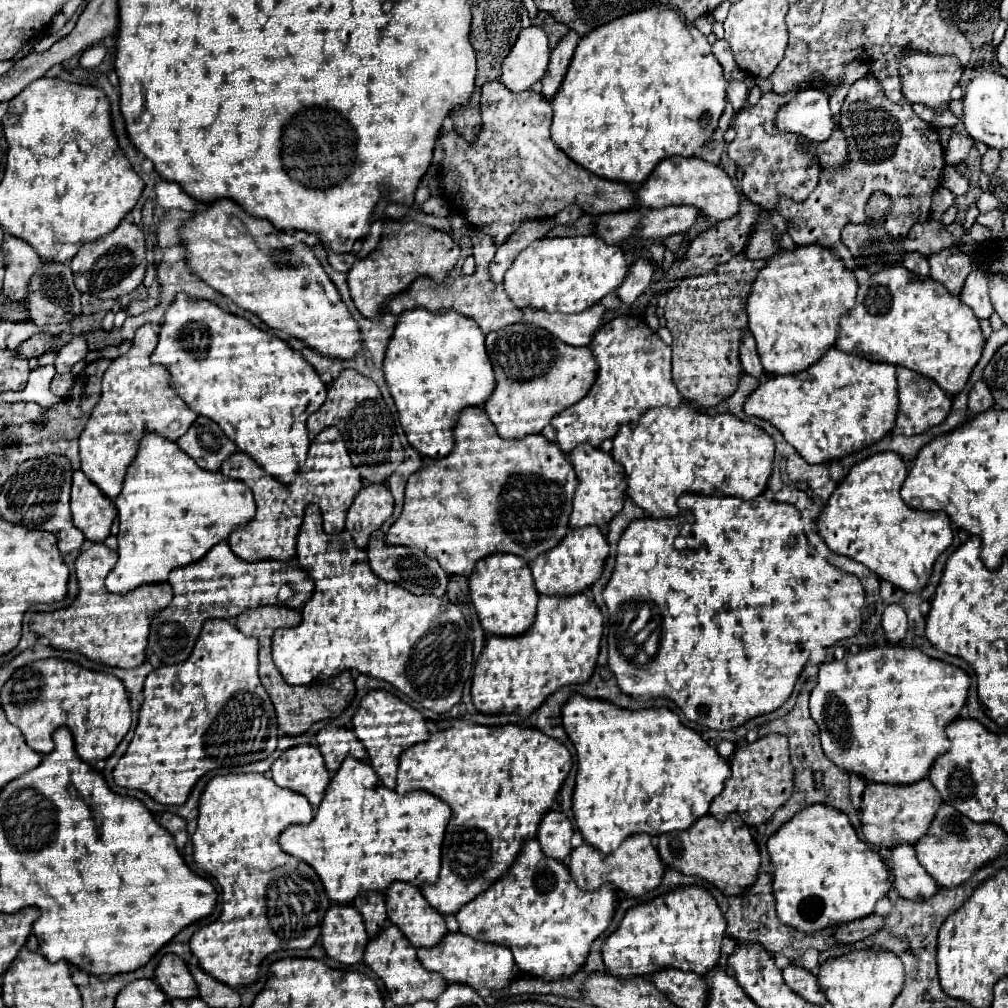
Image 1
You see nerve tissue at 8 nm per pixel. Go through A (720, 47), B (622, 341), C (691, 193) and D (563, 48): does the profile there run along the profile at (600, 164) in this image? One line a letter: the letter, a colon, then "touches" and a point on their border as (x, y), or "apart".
A: touches (719, 62)
B: apart
C: touches (660, 162)
D: touches (567, 69)

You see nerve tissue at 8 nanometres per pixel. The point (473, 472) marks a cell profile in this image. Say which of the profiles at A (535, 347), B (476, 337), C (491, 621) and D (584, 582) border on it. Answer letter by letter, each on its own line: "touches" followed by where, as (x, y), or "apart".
A: touches (499, 434)
B: touches (453, 429)
C: touches (497, 553)
D: touches (553, 547)

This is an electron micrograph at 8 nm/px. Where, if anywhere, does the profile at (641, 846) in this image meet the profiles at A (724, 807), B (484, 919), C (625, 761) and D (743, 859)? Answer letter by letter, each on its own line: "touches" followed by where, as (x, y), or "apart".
A: apart
B: touches (586, 890)
C: touches (620, 844)
D: touches (659, 854)

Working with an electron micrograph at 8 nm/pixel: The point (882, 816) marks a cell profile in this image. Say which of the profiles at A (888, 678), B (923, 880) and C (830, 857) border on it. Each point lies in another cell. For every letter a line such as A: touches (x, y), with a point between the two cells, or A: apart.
A: touches (897, 784)
B: touches (901, 843)
C: touches (869, 844)

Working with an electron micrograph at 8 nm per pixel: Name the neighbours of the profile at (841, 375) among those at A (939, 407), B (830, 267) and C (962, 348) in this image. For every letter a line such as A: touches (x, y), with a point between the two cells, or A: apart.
A: touches (897, 396)
B: touches (802, 370)
C: touches (864, 358)

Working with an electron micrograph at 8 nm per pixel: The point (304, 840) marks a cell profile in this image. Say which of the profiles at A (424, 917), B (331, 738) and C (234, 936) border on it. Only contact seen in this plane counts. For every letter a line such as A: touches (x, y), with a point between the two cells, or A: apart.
A: touches (403, 882)
B: touches (345, 759)
C: touches (300, 858)

